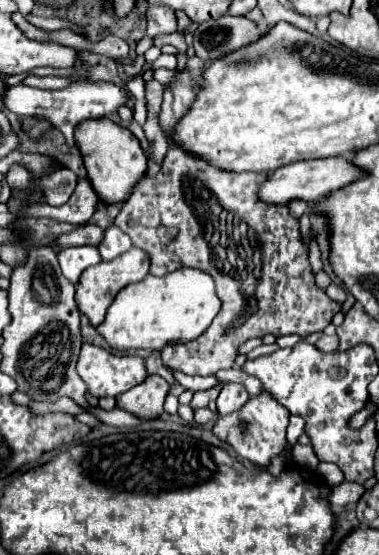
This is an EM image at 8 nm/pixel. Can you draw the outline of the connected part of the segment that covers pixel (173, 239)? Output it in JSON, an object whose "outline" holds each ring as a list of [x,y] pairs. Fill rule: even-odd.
{"outline":[[[179,70],[173,84],[165,84],[163,92],[163,108],[159,114],[161,126],[169,138],[169,150],[163,160],[161,172],[151,178],[143,176],[131,198],[121,204],[121,212],[115,218],[115,226],[119,226],[129,238],[133,246],[147,252],[151,262],[151,274],[163,276],[177,268],[199,268],[215,280],[215,292],[221,300],[221,310],[211,322],[211,326],[191,342],[185,344],[169,344],[161,350],[161,360],[167,368],[191,374],[191,376],[211,376],[217,370],[233,368],[237,350],[249,338],[263,338],[265,334],[283,336],[283,334],[299,334],[303,338],[323,332],[323,328],[331,322],[333,314],[341,308],[329,300],[329,296],[317,288],[315,276],[309,266],[307,246],[299,234],[299,220],[289,214],[287,206],[273,206],[257,200],[257,186],[265,180],[267,174],[225,174],[223,170],[213,170],[205,160],[193,158],[193,154],[185,154],[171,140],[171,128],[175,122],[189,110],[195,98],[193,78],[189,70]]]}

